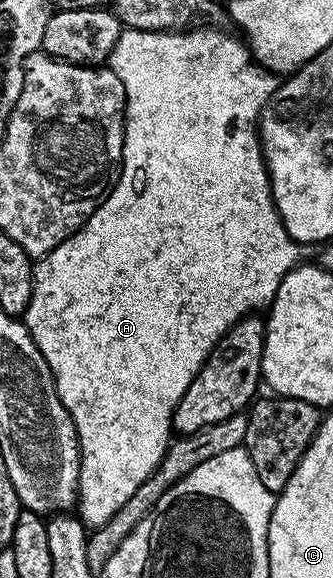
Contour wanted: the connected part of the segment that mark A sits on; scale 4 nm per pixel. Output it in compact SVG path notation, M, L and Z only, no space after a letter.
M209 25L183 32L123 30L108 60L110 70L120 77L126 90L126 136L122 138L121 168L98 208L86 218L86 224L34 263L32 297L28 301L24 322L44 361L48 361L56 393L76 425L80 449L76 511L87 525L108 521L108 517L112 517L112 513L116 513L116 509L120 509L120 505L136 493L140 482L138 471L149 473L158 468L158 462L164 457L166 445L172 438L175 407L212 349L226 336L228 329L236 325L236 321L269 308L276 289L280 289L280 281L284 281L286 274L299 262L299 244L284 229L282 218L274 208L270 174L266 171L266 158L262 156L260 124L276 94L276 75L256 62L249 46L241 38L233 39L224 32Z

